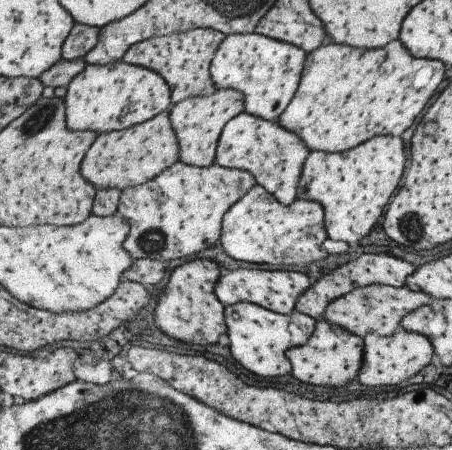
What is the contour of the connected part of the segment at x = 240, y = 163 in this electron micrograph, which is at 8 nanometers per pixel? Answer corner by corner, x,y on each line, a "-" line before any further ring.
245,111
231,118
221,129
214,153
214,163
223,168
249,172
255,184
268,191
279,203
290,204
296,198
297,184
304,159
309,153
297,134
278,122

